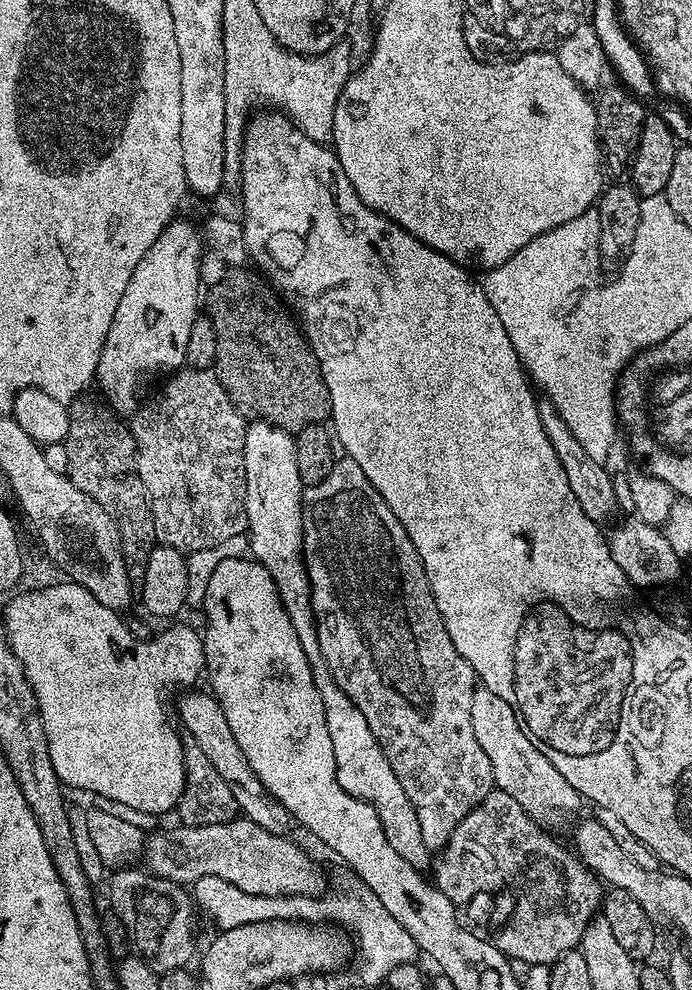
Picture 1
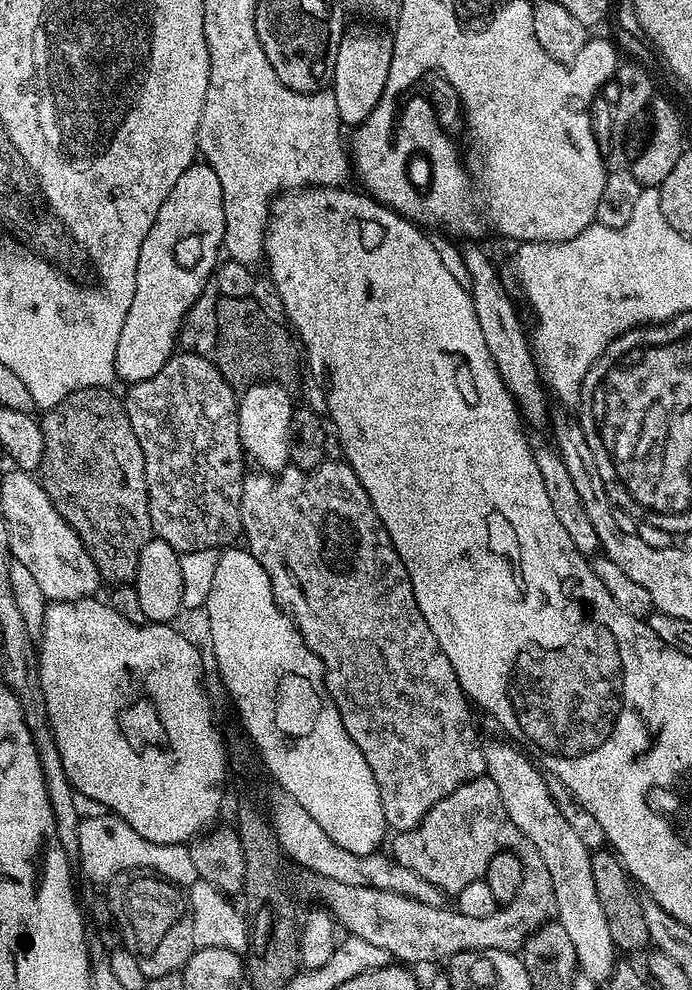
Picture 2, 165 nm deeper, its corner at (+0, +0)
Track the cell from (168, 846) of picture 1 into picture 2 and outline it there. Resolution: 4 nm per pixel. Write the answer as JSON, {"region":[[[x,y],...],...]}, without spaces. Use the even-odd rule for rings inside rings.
{"region":[[[486,774],[458,786],[454,794],[446,794],[442,802],[435,804],[425,814],[417,828],[397,832],[391,840],[390,855],[393,860],[407,866],[409,870],[414,870],[414,874],[426,878],[426,882],[434,882],[434,886],[438,886],[446,894],[461,892],[464,887],[470,886],[470,882],[483,880],[486,866],[490,866],[490,858],[494,858],[494,854],[499,852],[512,852],[524,867],[522,890],[518,890],[514,902],[503,905],[490,918],[466,918],[459,914],[443,916],[445,913],[440,910],[429,910],[423,906],[412,907],[406,897],[388,890],[374,890],[370,886],[346,886],[332,878],[313,875],[308,884],[308,892],[321,900],[319,903],[331,913],[335,923],[341,929],[344,927],[343,931],[347,935],[366,938],[366,942],[373,946],[382,946],[382,950],[392,955],[393,961],[416,966],[412,964],[432,964],[435,960],[444,962],[463,952],[516,952],[523,949],[525,940],[532,932],[555,917],[554,882],[550,882],[550,870],[546,870],[542,854],[534,850],[534,842],[530,842],[530,838],[526,838],[526,834],[522,834],[522,830],[518,830],[518,826],[510,822],[510,814],[506,814],[506,806],[502,806],[502,798],[498,798],[498,786],[494,786],[494,782]]]}

